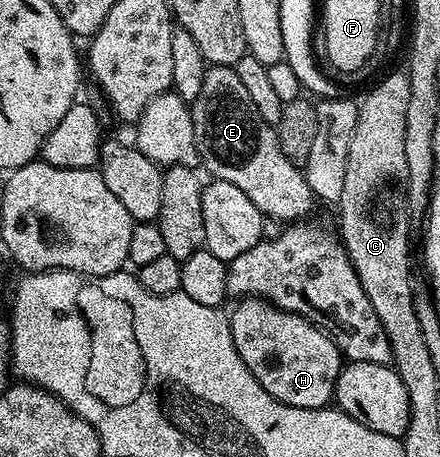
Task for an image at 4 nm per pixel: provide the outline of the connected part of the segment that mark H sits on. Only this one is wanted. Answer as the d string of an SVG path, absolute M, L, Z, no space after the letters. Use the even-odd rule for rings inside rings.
M243 298L233 305L234 310L229 311L232 344L236 344L240 360L244 360L244 364L248 364L248 372L252 372L256 380L260 380L264 392L268 392L268 396L272 396L277 402L283 402L292 408L321 410L329 407L334 397L334 385L344 365L342 353L329 334L313 326L306 318L273 306L262 298Z

